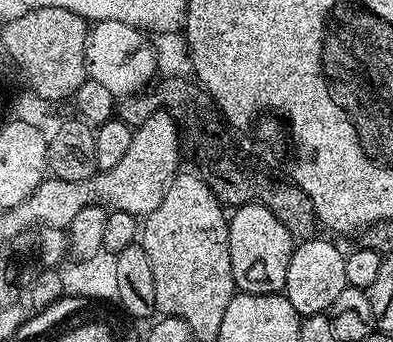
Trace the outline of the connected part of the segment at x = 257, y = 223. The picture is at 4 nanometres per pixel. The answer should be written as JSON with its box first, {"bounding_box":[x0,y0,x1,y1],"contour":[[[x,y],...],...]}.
{"bounding_box":[229,203,294,293],"contour":[[[257,203],[237,206],[229,214],[230,258],[234,288],[240,293],[282,293],[288,279],[288,263],[294,254],[294,236],[268,211],[268,207]]]}

